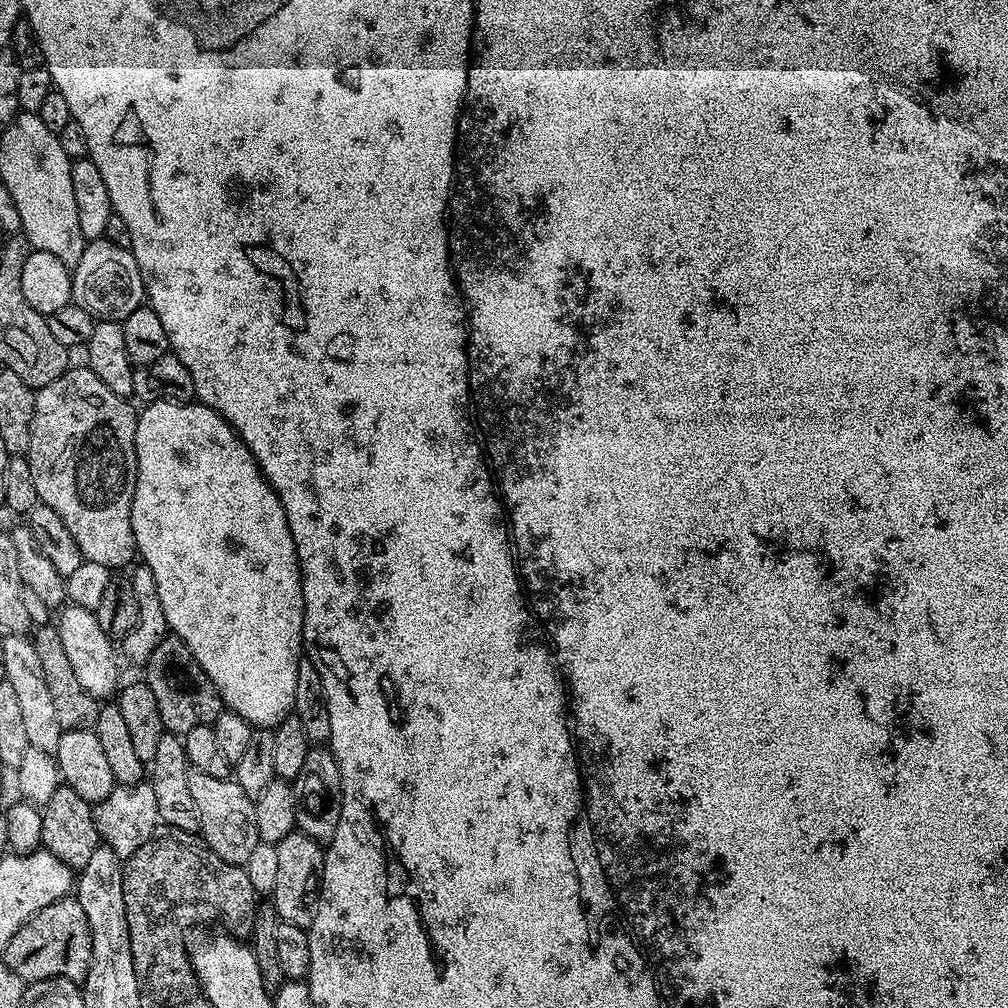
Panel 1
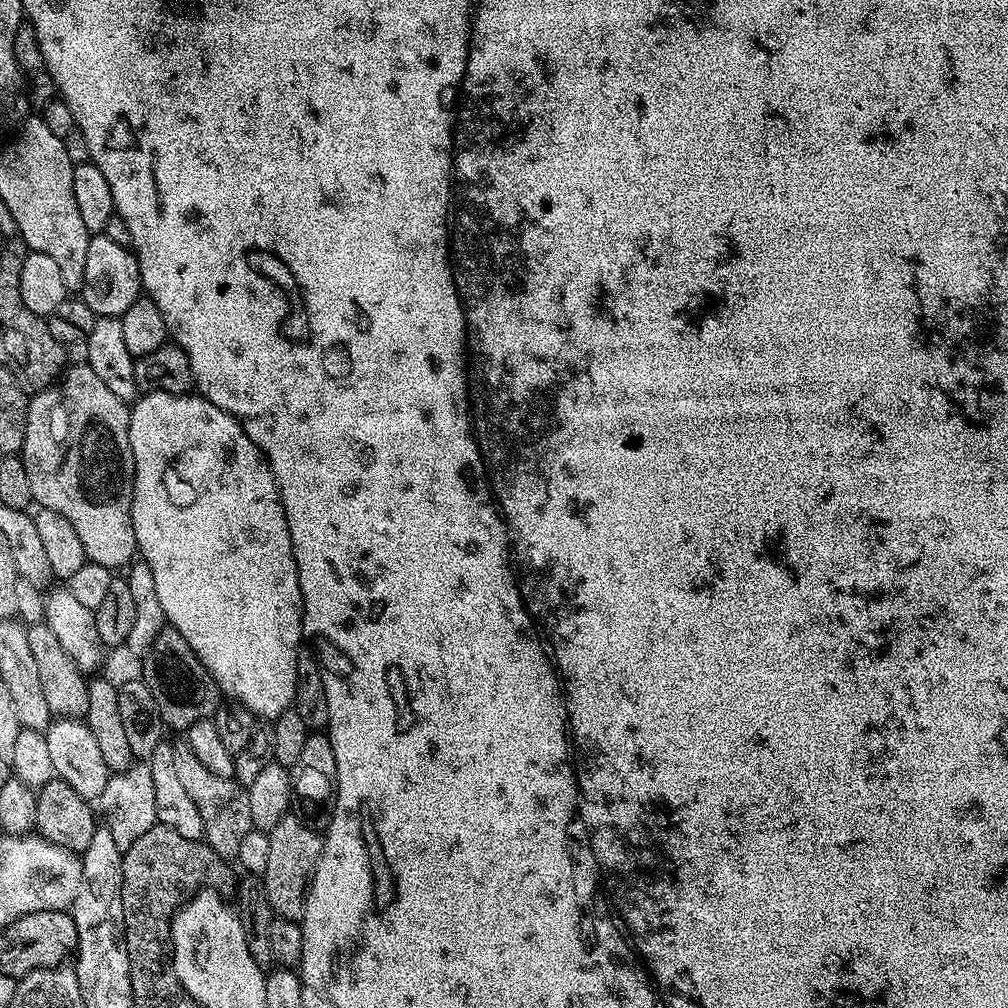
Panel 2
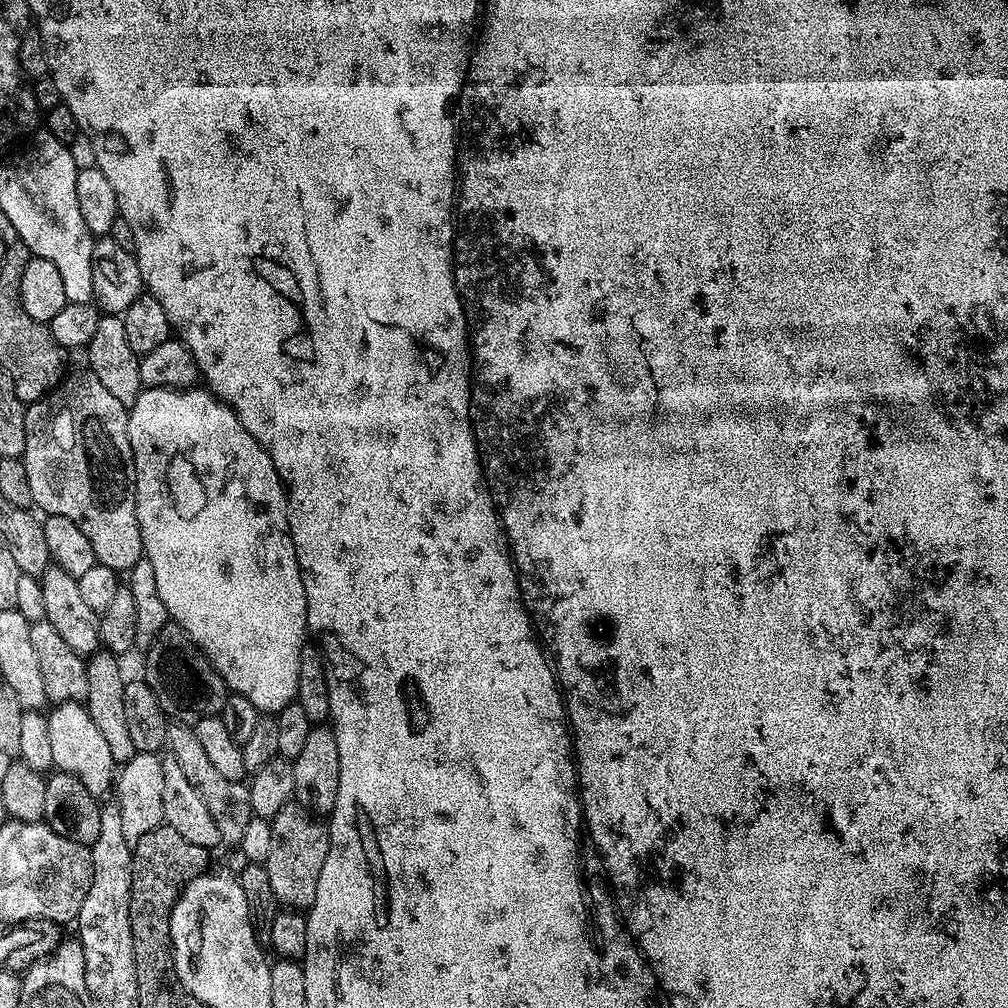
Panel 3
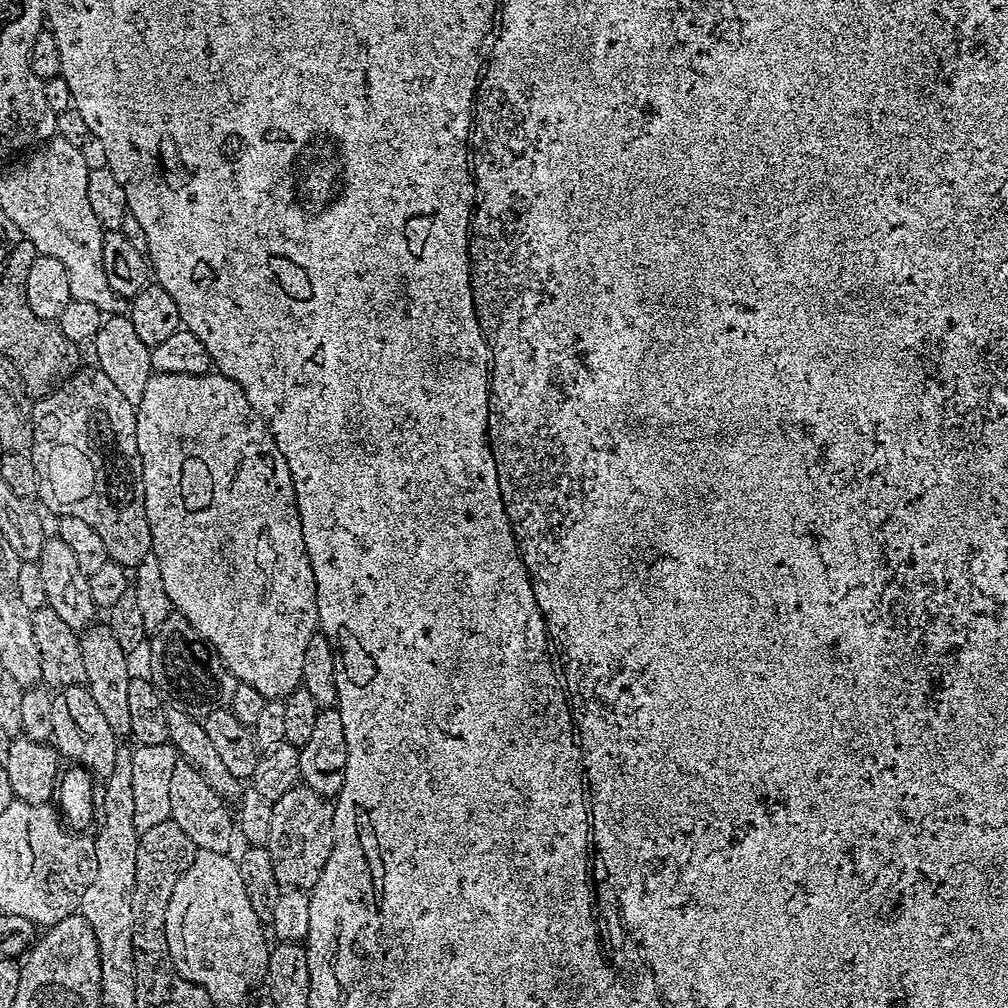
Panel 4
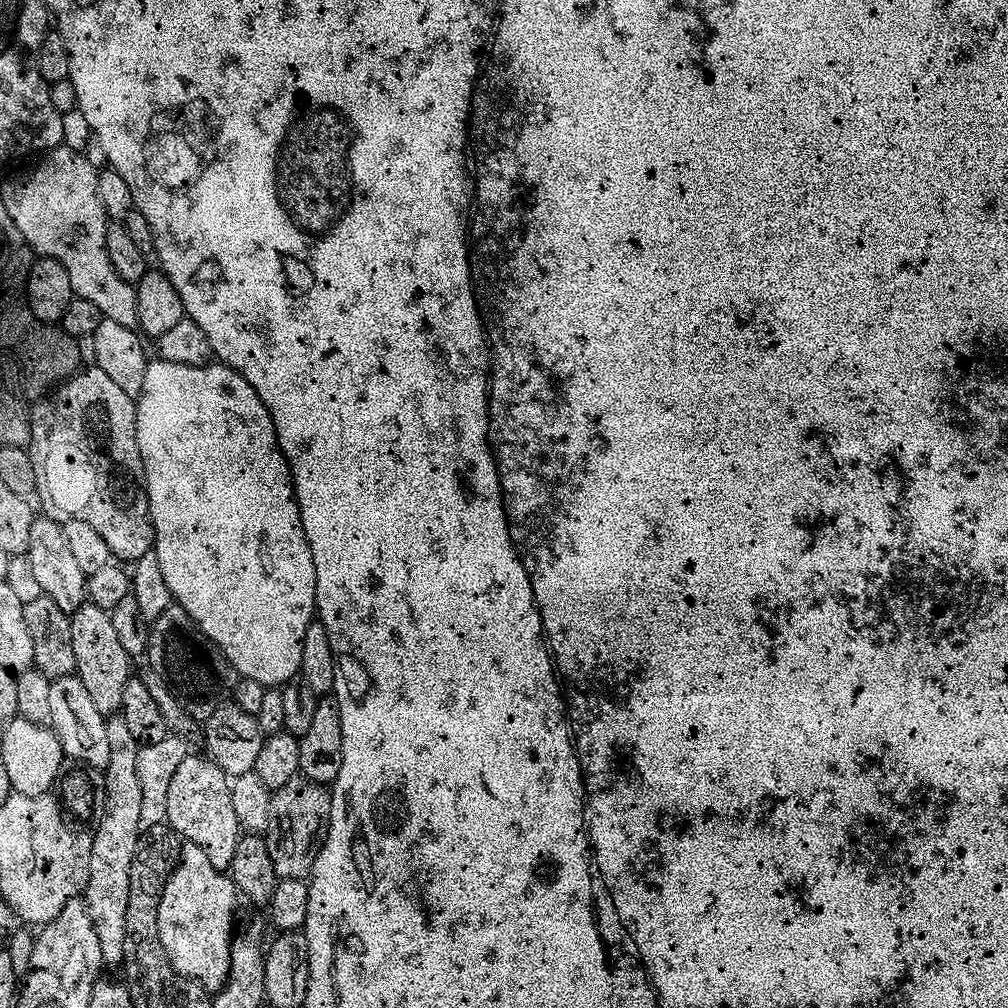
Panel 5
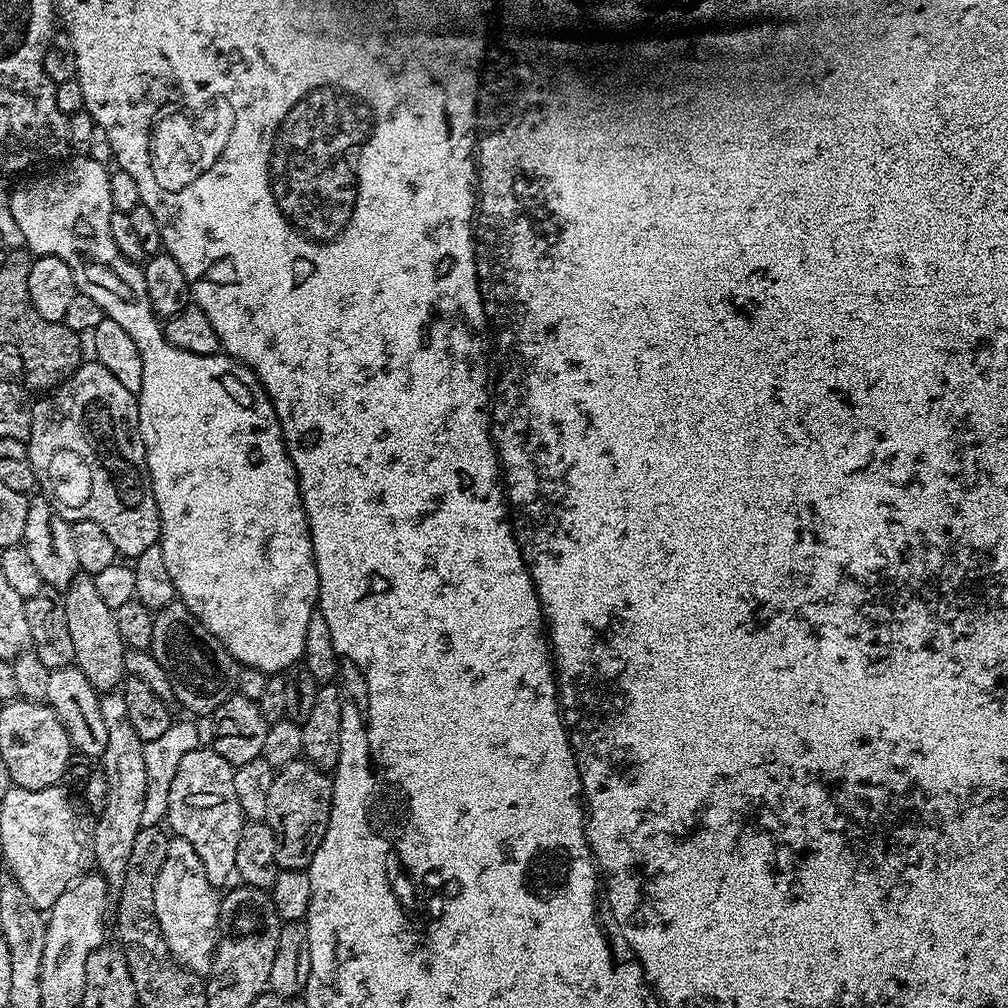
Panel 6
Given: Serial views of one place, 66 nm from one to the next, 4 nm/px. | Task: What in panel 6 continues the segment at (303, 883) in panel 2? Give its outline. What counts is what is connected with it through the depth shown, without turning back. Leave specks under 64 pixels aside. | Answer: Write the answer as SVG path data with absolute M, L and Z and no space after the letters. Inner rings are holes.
M306 759L295 760L279 769L270 782L264 820L274 830L276 861L283 870L307 870L330 822L332 809L332 776Z

